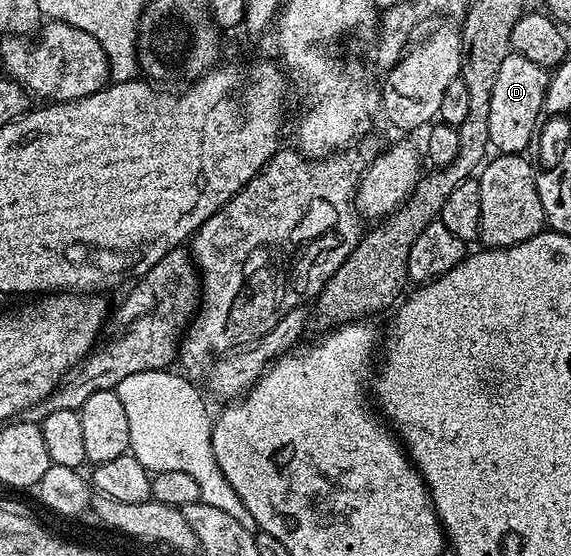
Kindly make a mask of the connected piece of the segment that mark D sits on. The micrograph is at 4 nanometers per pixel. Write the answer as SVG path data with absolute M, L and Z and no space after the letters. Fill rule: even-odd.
M509 53L502 61L490 98L489 141L499 154L519 155L527 152L531 143L533 146L534 136L541 122L540 110L548 91L549 78L549 72L545 68L534 65L534 61L526 61L526 57L521 55Z

